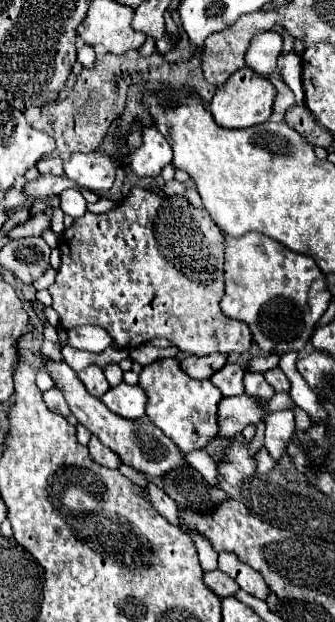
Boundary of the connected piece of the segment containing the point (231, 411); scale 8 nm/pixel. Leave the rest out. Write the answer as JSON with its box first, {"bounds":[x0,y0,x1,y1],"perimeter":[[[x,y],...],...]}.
{"bounds":[217,392,295,440],"perimeter":[[[275,392],[273,398],[267,402],[257,400],[255,396],[241,394],[241,396],[231,396],[223,398],[219,404],[219,436],[217,440],[233,440],[237,434],[247,424],[259,424],[263,422],[269,414],[277,410],[293,410],[295,402],[289,394]]]}

